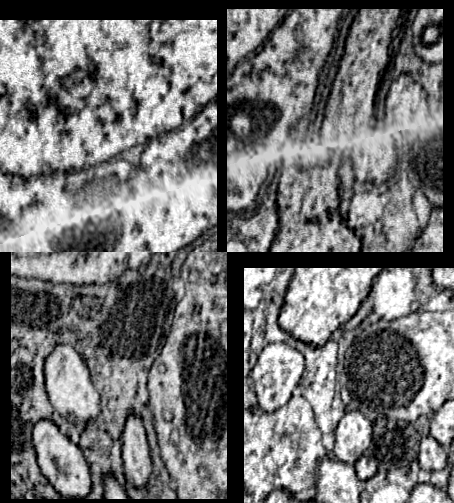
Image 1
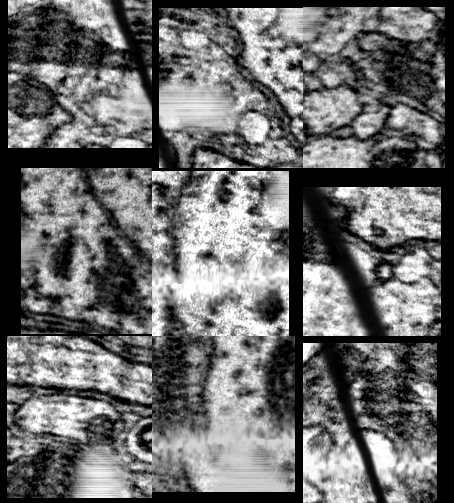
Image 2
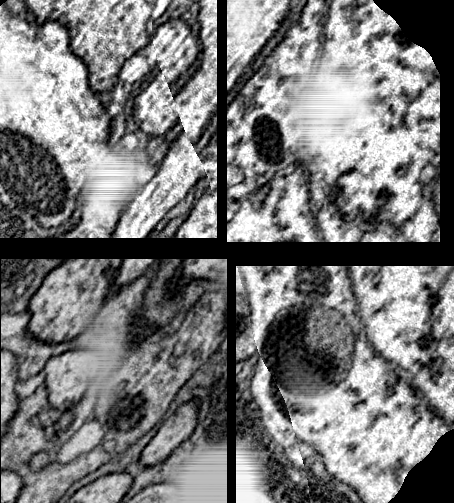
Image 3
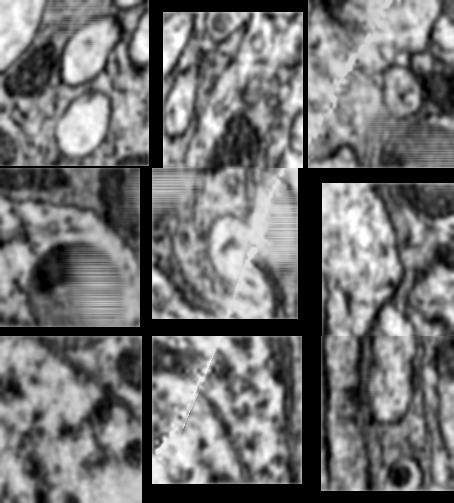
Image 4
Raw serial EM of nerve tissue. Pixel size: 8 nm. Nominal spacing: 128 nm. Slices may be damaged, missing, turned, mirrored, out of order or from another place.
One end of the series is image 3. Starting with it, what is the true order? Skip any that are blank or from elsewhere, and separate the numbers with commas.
3, 4, 1, 2

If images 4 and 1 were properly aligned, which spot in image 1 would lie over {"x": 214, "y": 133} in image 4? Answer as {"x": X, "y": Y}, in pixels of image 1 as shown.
{"x": 176, "y": 401}

